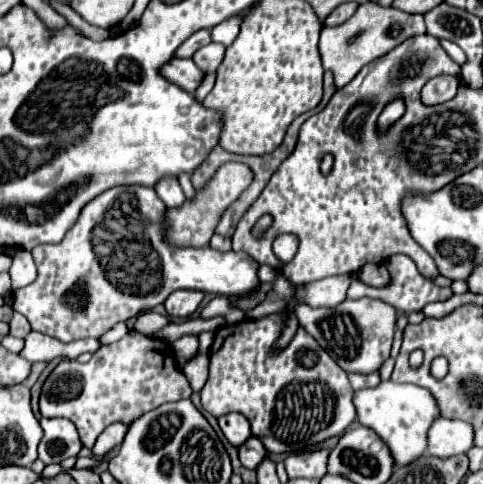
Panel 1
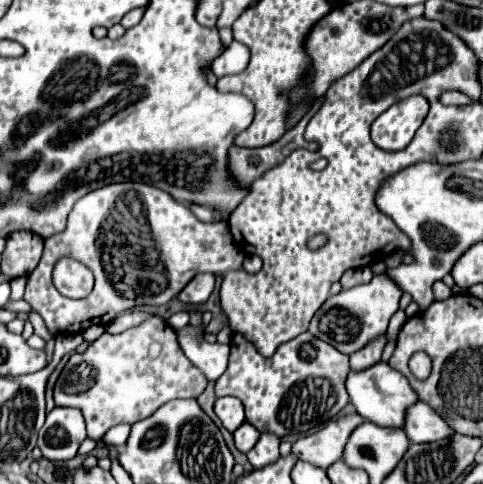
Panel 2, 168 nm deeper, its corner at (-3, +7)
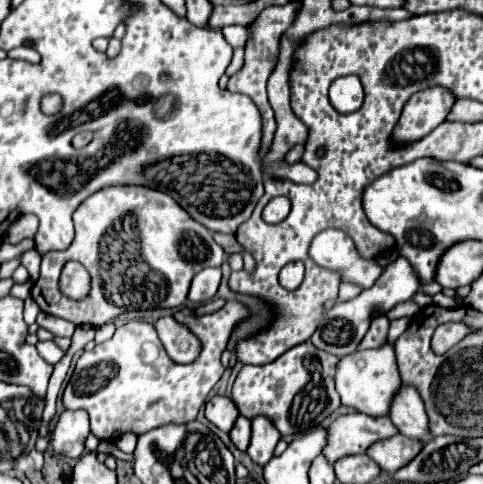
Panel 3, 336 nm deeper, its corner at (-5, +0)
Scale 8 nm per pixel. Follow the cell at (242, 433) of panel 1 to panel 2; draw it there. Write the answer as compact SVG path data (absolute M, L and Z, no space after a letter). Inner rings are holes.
M226 396L226 398L222 398L222 400L216 400L214 412L216 412L216 416L222 420L222 424L224 424L224 428L226 428L228 432L238 430L238 428L246 422L244 406L242 406L242 402L240 402L238 398Z

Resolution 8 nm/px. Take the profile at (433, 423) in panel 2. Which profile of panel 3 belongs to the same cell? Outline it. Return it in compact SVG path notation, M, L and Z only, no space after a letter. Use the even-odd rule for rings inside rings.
M400 385L390 403L390 419L402 435L414 439L428 439L428 417L424 401L414 385Z

